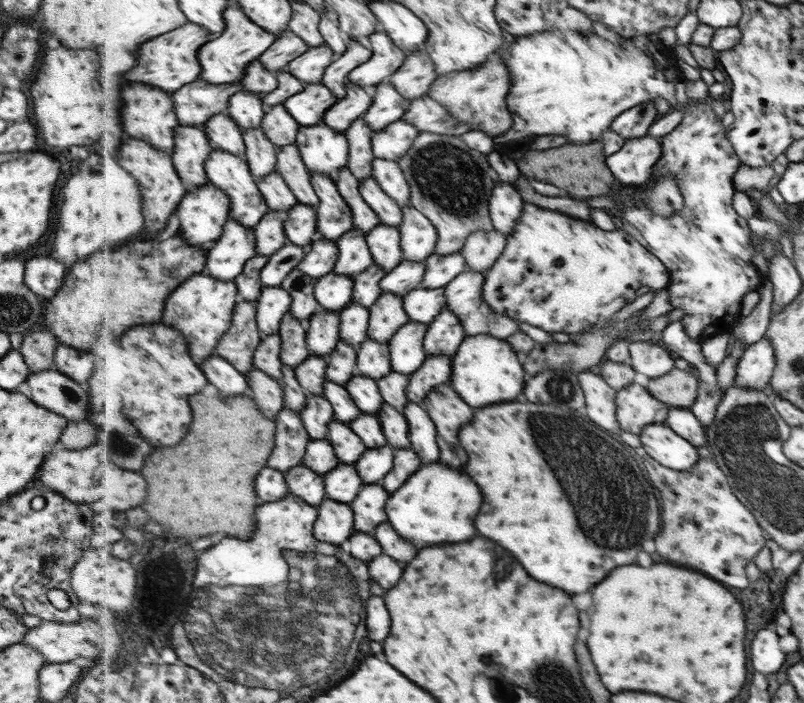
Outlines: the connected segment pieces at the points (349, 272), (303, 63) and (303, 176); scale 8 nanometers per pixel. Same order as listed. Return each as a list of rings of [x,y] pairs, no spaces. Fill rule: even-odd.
[[[351,229],[337,241],[340,257],[334,271],[345,276],[355,276],[365,272],[375,259],[368,243],[368,234],[361,229]]]
[[[325,43],[318,47],[310,47],[303,56],[292,60],[285,70],[307,84],[317,84],[323,80],[325,70],[333,64],[337,57],[338,55],[331,46]]]
[[[296,144],[279,149],[276,170],[286,178],[299,203],[317,208],[320,198],[312,183],[312,172],[305,164]]]

